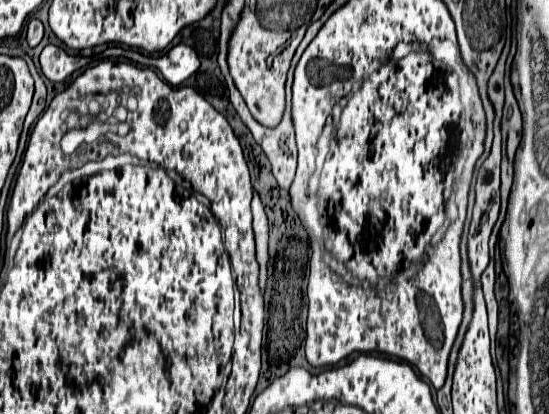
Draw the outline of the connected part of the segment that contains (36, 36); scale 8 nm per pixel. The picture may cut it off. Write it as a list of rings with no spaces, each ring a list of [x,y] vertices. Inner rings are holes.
[[[32,18],[32,20],[28,22],[26,36],[27,42],[30,44],[30,48],[38,46],[38,44],[40,44],[40,40],[42,40],[42,36],[44,36],[44,28],[42,28],[42,22],[40,22],[38,18]]]

